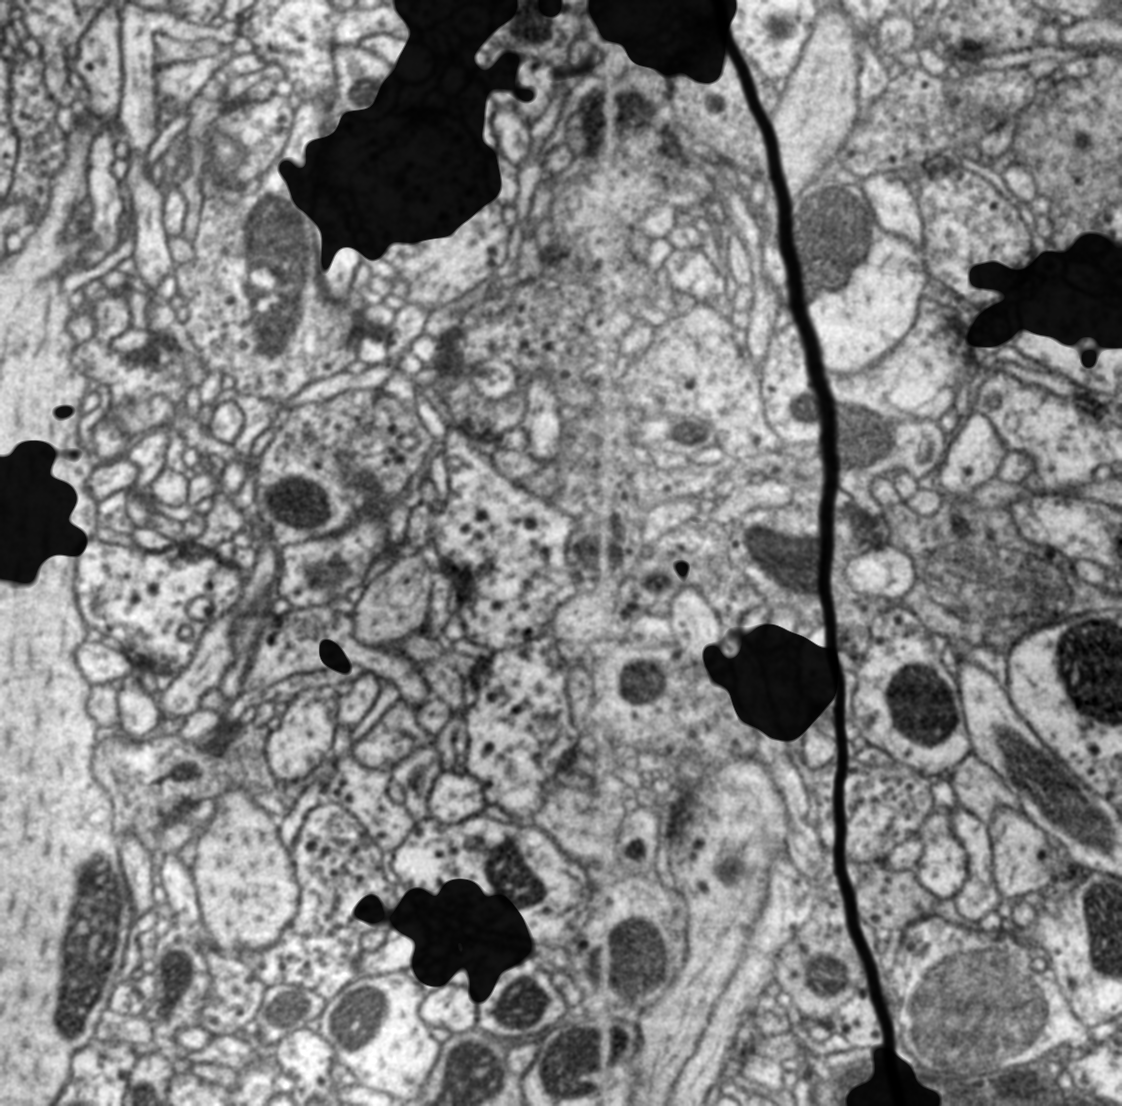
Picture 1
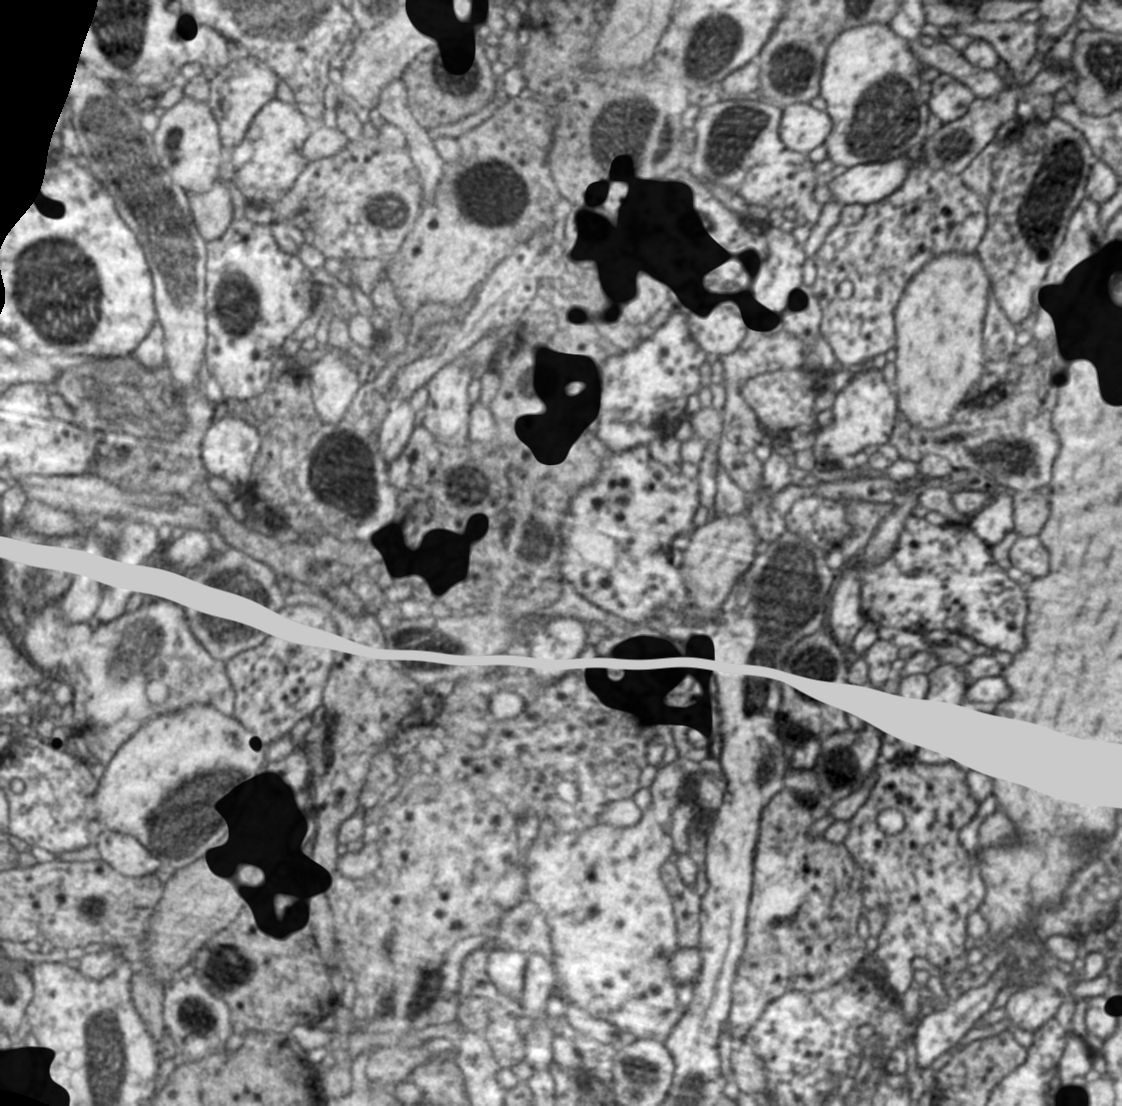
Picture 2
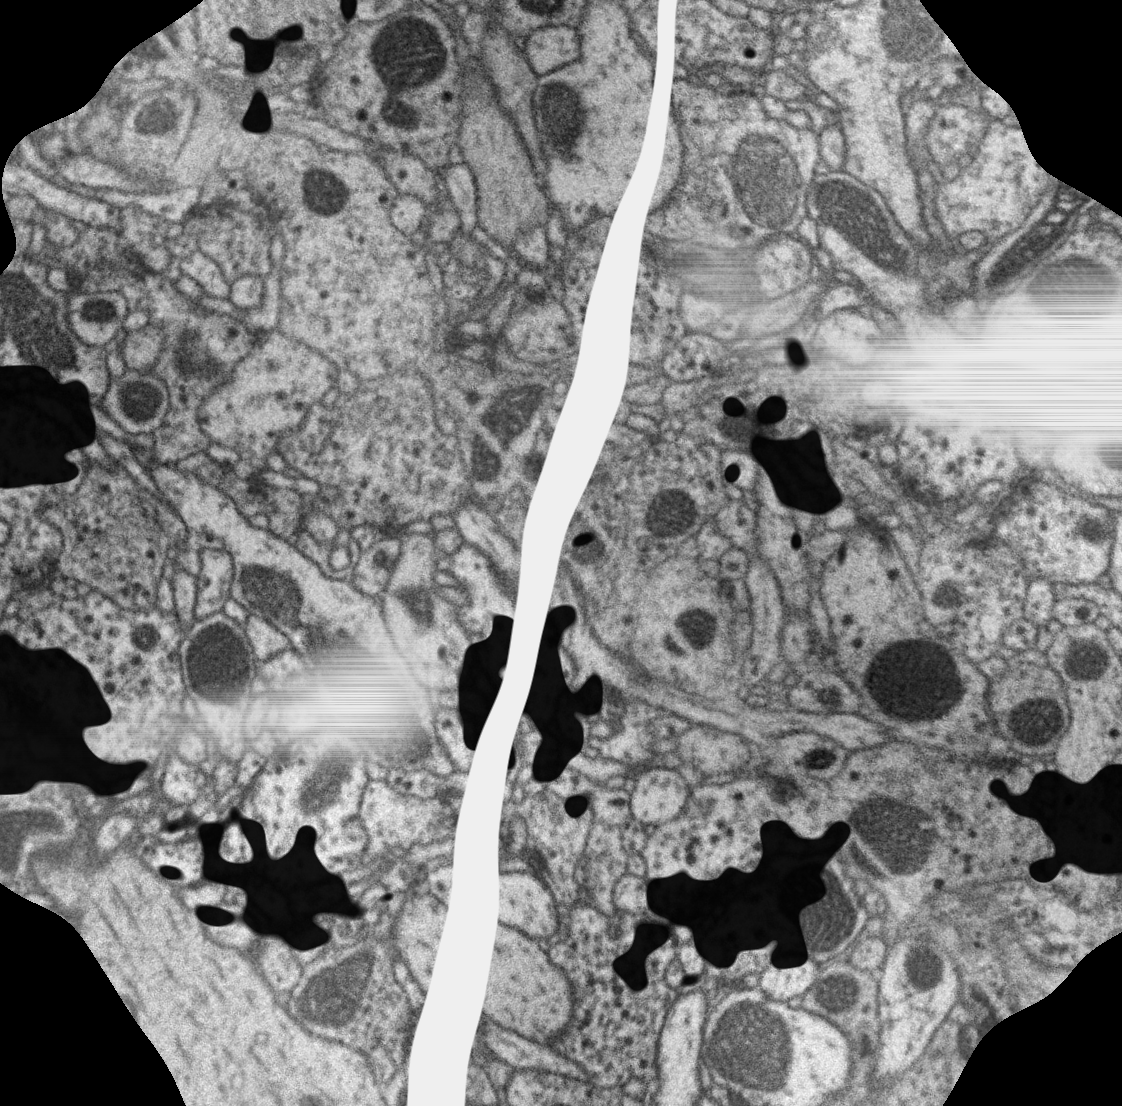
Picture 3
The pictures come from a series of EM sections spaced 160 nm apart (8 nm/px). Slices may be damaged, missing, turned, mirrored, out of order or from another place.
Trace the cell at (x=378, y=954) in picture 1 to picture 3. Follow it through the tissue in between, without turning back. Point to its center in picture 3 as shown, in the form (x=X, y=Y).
(x=673, y=1104)

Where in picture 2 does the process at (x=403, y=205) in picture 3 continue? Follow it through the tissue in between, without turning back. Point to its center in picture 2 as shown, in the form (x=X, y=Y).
(x=353, y=865)

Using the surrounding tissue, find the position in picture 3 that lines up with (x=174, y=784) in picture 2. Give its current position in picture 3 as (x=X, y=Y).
(x=602, y=137)

